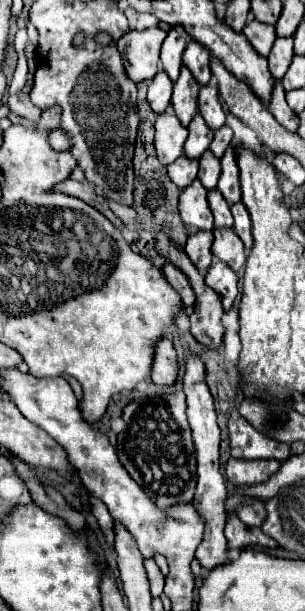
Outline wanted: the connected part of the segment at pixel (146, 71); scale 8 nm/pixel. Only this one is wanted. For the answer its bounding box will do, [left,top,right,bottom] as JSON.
[120,27,166,83]

